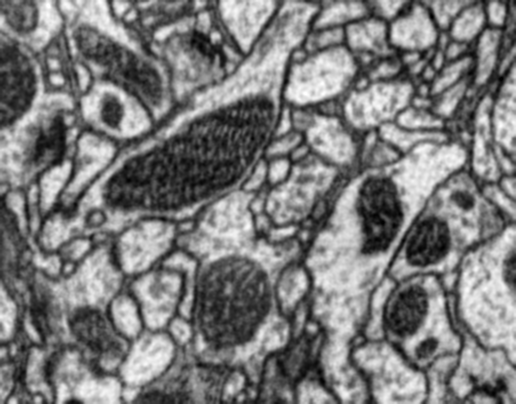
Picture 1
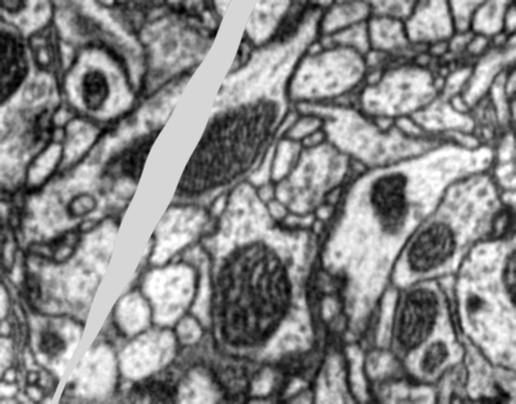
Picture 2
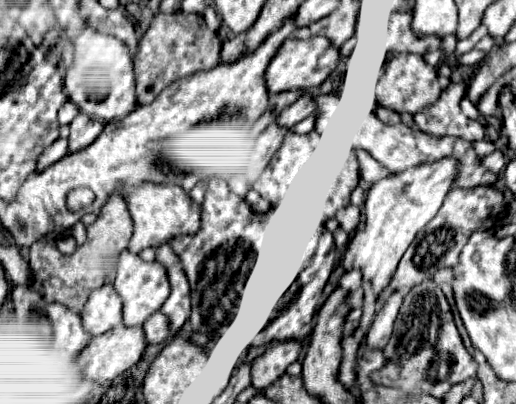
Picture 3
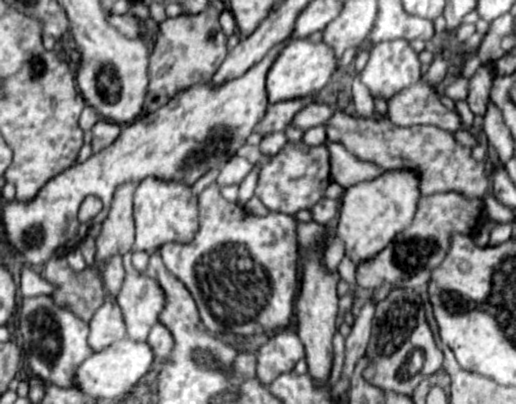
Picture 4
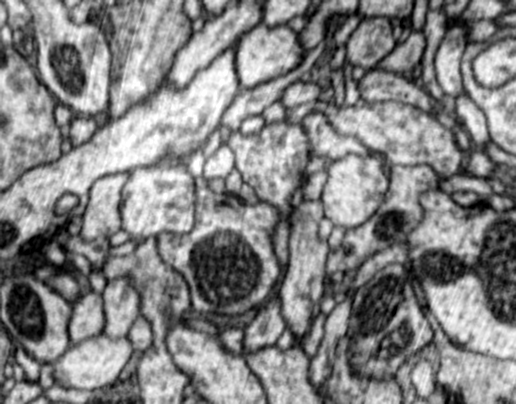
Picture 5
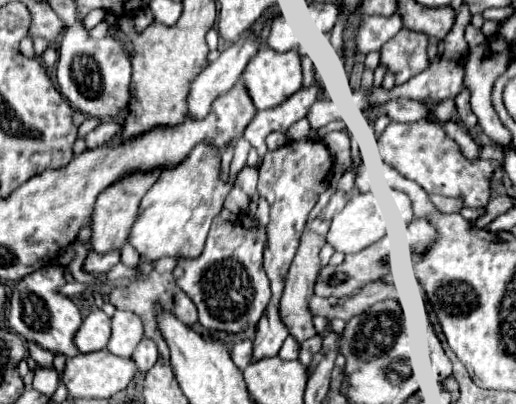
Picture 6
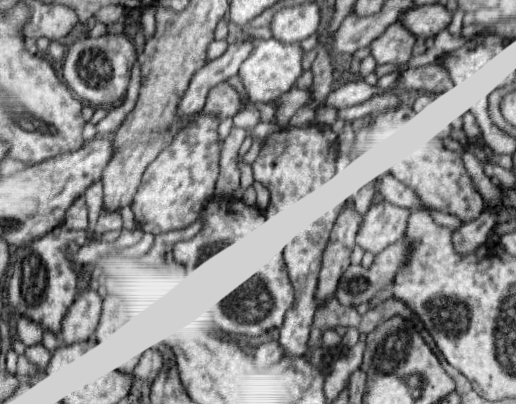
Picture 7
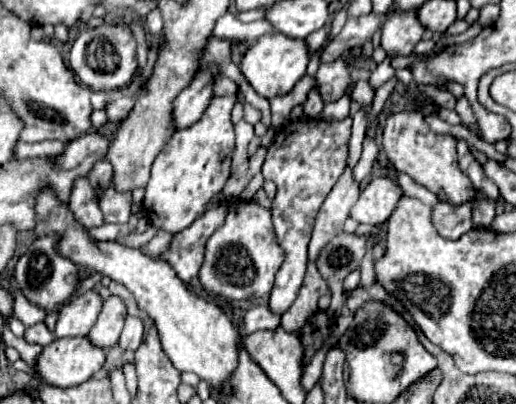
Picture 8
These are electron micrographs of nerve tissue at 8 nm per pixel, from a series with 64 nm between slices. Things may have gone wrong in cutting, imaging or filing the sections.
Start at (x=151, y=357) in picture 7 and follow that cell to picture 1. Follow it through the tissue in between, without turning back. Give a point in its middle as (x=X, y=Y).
(x=182, y=331)

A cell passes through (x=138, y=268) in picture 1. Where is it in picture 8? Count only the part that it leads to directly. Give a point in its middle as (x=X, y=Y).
(x=191, y=170)

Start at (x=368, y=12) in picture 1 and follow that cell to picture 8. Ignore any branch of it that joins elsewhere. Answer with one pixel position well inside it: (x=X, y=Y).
(x=300, y=17)

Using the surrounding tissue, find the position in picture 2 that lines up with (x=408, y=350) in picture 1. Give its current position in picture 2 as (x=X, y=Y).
(x=420, y=355)

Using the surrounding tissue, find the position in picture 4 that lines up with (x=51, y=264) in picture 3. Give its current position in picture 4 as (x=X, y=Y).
(x=61, y=278)

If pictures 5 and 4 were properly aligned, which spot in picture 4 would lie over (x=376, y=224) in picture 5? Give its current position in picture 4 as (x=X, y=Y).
(x=390, y=251)

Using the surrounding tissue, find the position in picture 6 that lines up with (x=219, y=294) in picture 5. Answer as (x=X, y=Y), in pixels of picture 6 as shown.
(x=222, y=316)

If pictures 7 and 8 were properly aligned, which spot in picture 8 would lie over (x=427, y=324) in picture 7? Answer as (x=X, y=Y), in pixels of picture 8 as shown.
(x=412, y=299)

